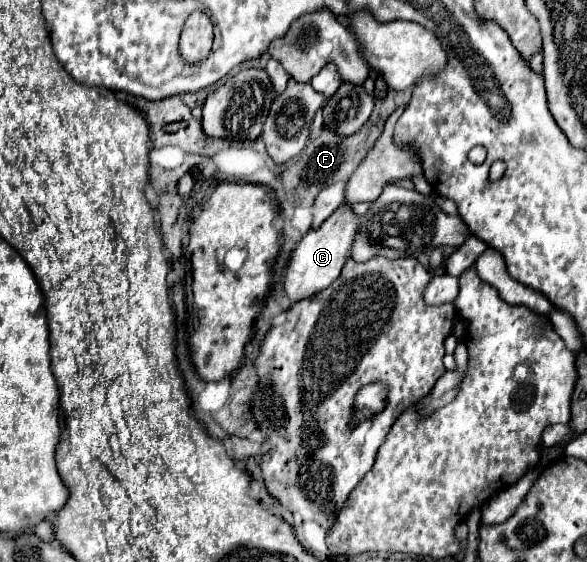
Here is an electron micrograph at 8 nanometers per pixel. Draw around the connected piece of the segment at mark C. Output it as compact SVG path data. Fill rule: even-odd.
M343 205L319 229L309 231L301 239L301 243L295 247L291 255L287 275L283 281L285 293L293 303L315 295L317 291L329 287L339 277L345 261L351 257L351 247L357 231L359 231L359 217L353 213L351 205Z

